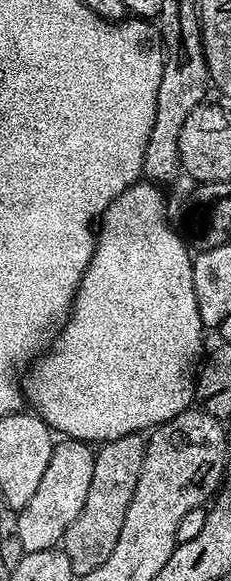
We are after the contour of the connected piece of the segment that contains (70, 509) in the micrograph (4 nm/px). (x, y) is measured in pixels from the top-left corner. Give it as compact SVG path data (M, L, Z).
M61 439L54 444L39 488L35 490L35 495L31 495L31 503L27 503L17 514L19 539L26 553L54 548L64 538L67 527L75 523L91 487L91 474L95 472L94 452L94 446L83 441Z

